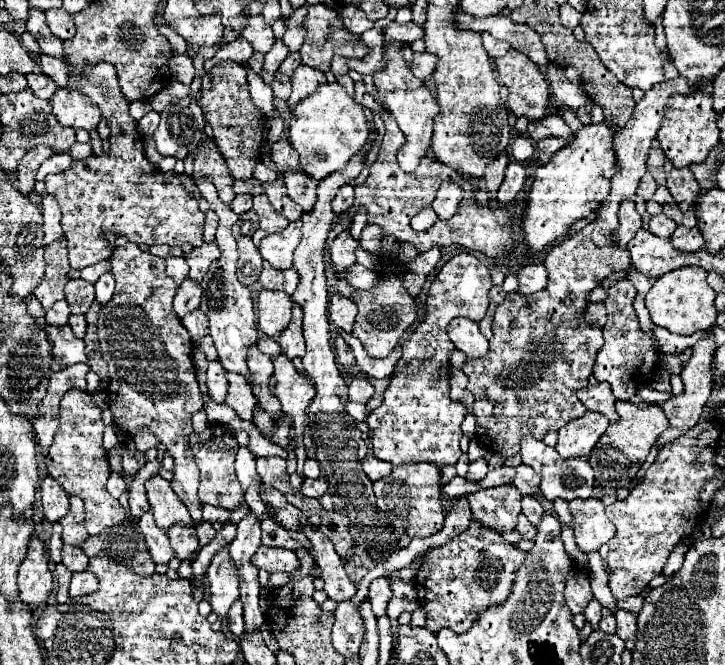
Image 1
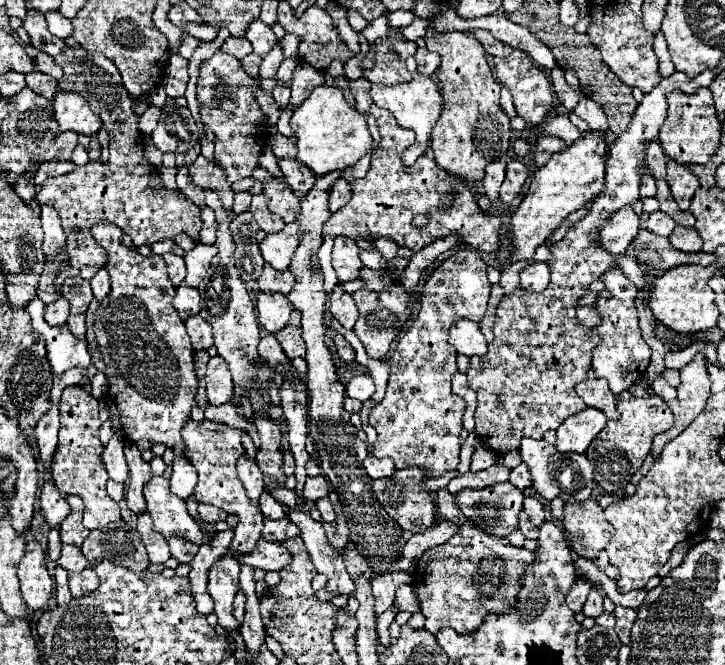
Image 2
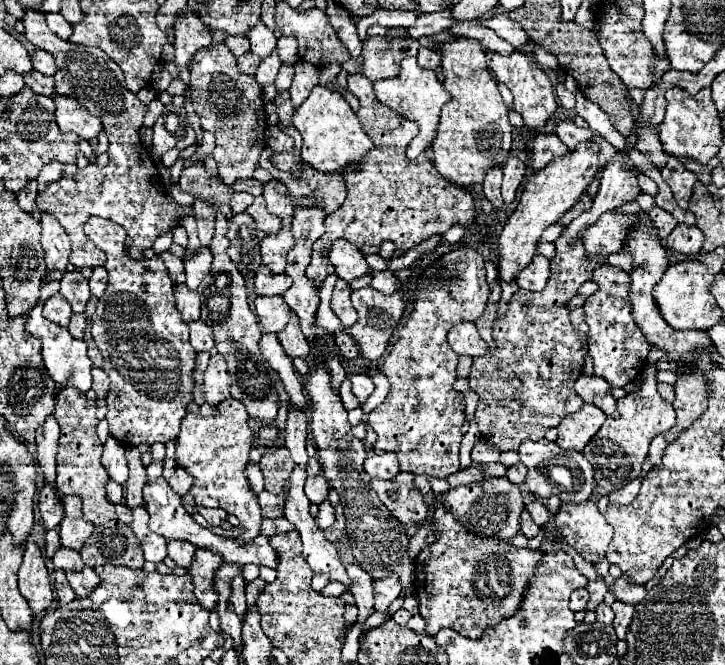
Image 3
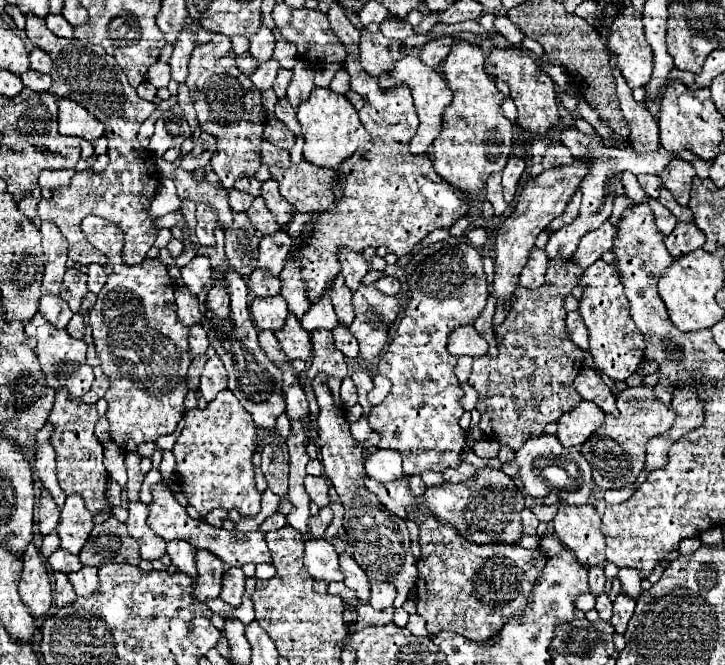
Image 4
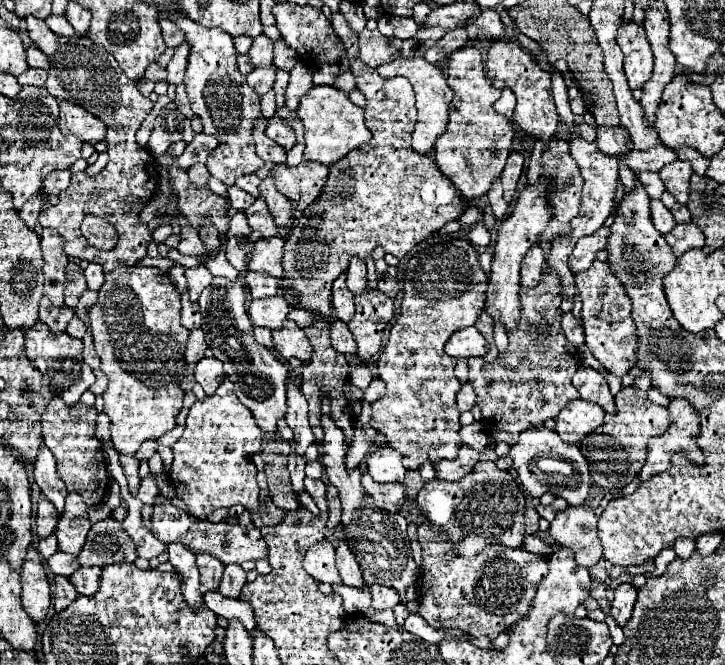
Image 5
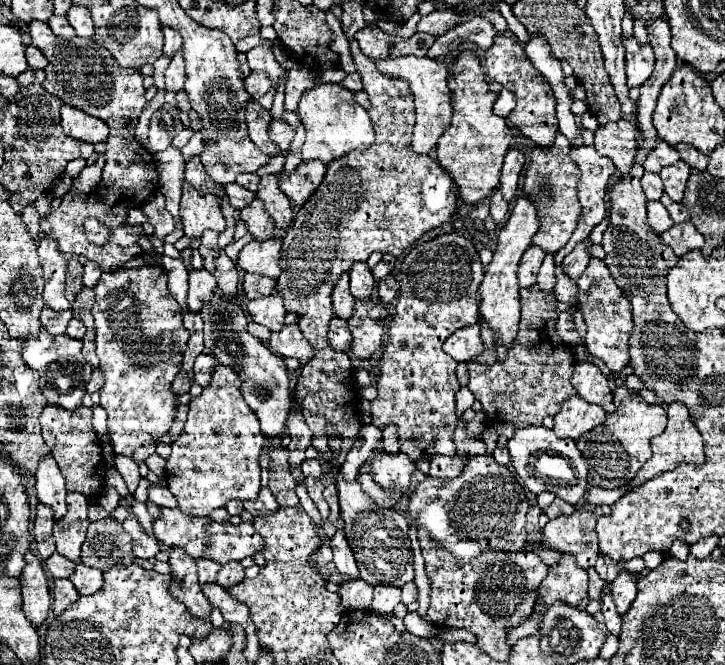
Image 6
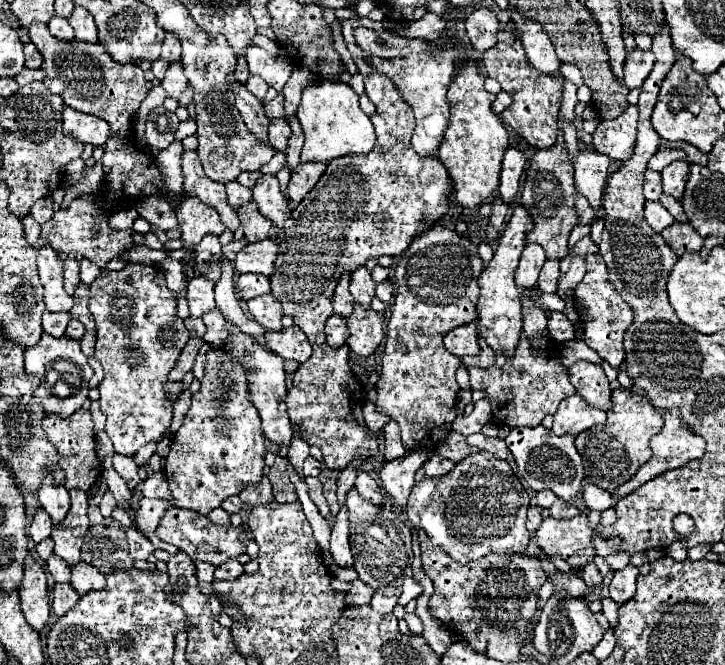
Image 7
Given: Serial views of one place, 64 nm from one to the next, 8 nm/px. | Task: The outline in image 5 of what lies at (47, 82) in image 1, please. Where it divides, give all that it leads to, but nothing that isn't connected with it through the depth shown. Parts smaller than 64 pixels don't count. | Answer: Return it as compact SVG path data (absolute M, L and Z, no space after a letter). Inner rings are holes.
M28 68L24 74L18 76L18 82L20 82L20 86L28 86L28 84L32 84L32 86L44 86L46 78L48 78L48 74L44 70L40 70L40 68Z

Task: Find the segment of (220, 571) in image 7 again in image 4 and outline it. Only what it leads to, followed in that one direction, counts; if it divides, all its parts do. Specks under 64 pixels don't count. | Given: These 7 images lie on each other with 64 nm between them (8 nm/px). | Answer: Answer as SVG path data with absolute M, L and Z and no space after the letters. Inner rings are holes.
M228 568L224 572L220 598L232 606L240 606L240 600L244 594L244 580L246 580L246 576L244 576L242 568Z

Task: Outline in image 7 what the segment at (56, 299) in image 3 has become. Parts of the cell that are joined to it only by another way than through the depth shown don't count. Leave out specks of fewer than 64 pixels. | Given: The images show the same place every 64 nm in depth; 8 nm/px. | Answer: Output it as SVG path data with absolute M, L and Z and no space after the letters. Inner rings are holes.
M44 312L42 314L42 328L46 334L52 334L54 338L60 338L64 336L66 332L66 326L70 322L70 312Z

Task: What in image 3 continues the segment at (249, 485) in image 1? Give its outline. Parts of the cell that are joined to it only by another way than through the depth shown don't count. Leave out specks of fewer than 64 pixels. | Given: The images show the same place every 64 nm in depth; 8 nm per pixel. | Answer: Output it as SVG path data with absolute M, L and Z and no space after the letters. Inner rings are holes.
M250 462L250 464L248 464L248 468L246 468L246 476L248 476L250 484L252 484L252 490L254 490L256 494L260 494L260 492L264 490L264 476L262 476L262 472L260 472L258 464Z

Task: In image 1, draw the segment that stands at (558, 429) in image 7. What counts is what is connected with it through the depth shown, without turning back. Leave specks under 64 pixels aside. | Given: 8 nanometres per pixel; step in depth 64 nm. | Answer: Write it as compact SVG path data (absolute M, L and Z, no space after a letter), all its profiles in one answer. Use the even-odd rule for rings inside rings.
M586 412L584 416L570 420L564 428L558 430L558 444L556 450L562 458L576 458L576 456L588 456L592 446L598 442L598 438L606 432L610 420L604 414Z

